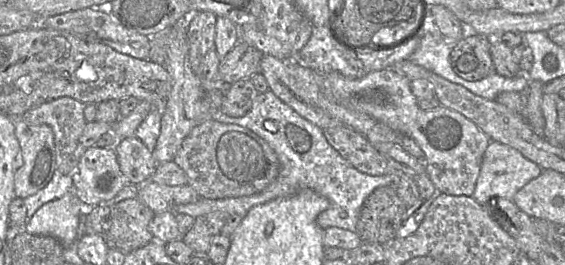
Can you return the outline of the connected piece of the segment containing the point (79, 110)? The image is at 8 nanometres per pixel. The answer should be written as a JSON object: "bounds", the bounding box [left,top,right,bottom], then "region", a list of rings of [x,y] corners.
{"bounds":[20,97,87,176],"region":[[[60,97],[49,102],[45,102],[24,112],[20,118],[28,124],[50,126],[54,132],[56,169],[64,175],[72,176],[78,167],[81,156],[85,153],[85,148],[79,143],[84,127],[87,123],[84,117],[85,104],[71,97]]]}

